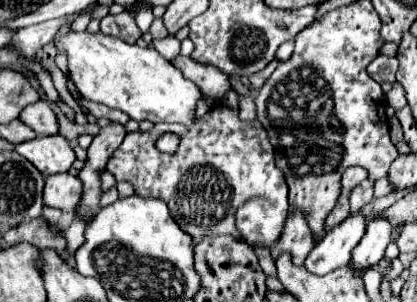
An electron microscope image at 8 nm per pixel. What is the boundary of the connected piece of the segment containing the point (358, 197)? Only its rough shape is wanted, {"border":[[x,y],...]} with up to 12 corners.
{"border":[[367,178],[353,188],[351,208],[373,200],[373,182]]}

